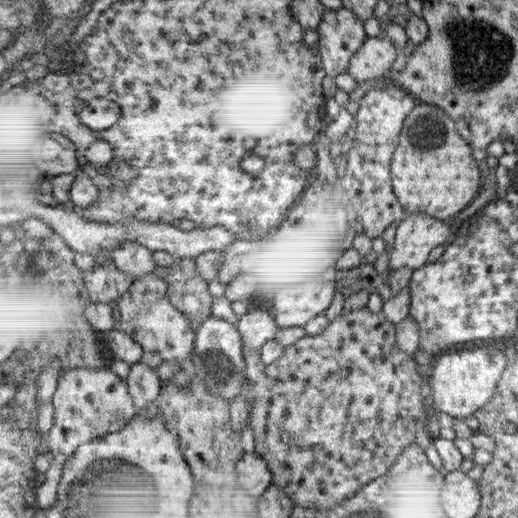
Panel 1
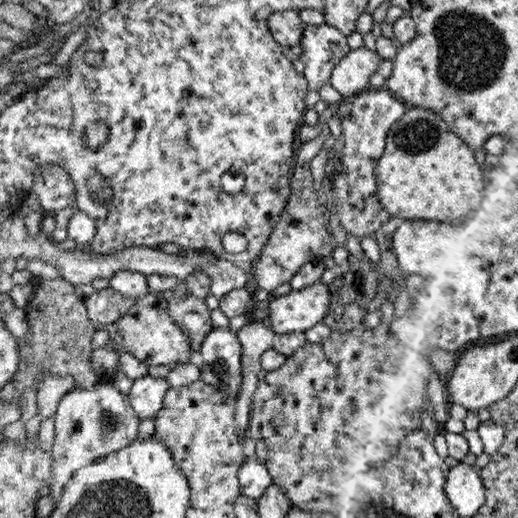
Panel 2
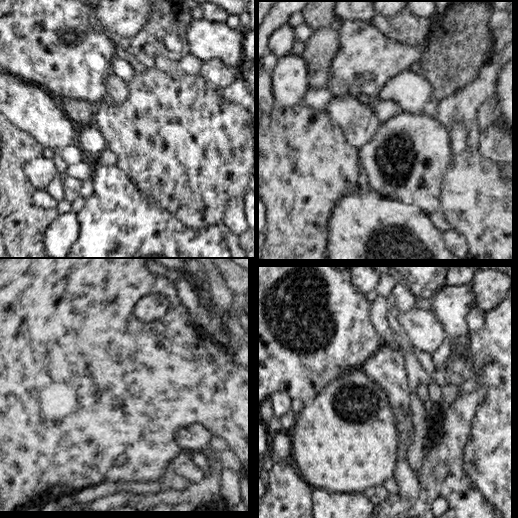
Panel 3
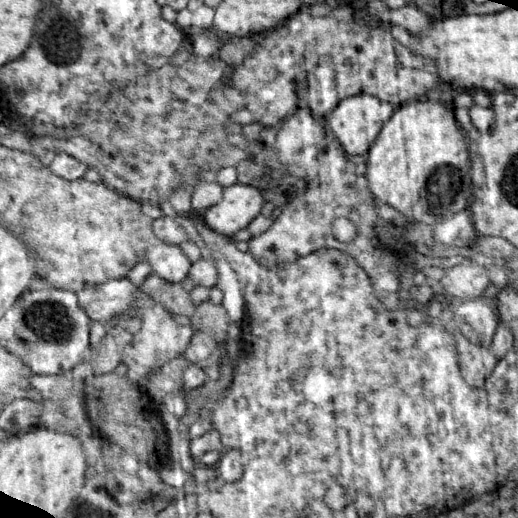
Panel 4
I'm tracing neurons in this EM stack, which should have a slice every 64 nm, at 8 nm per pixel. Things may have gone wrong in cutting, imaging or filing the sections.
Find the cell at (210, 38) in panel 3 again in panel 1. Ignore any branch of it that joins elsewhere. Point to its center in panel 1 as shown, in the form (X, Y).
(296, 305)

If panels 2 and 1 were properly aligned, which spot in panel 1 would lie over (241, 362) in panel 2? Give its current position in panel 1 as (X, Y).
(235, 354)

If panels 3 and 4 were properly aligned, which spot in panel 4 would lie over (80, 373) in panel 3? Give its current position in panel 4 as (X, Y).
(335, 418)

